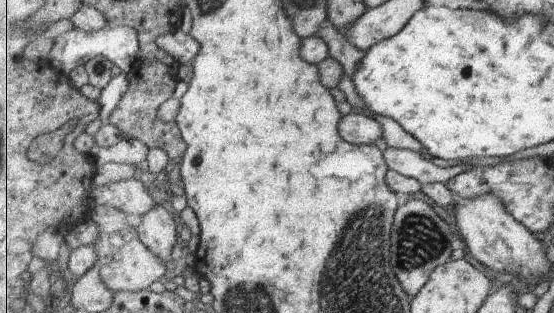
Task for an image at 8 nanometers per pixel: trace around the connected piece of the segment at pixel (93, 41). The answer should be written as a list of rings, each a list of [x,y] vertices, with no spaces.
[[[119,25],[99,30],[99,32],[85,32],[81,28],[74,28],[57,37],[57,44],[51,52],[49,64],[57,71],[57,74],[71,74],[75,68],[83,64],[87,65],[94,58],[105,57],[128,73],[133,70],[135,62],[139,60],[139,48],[141,48],[139,32],[130,26]]]

